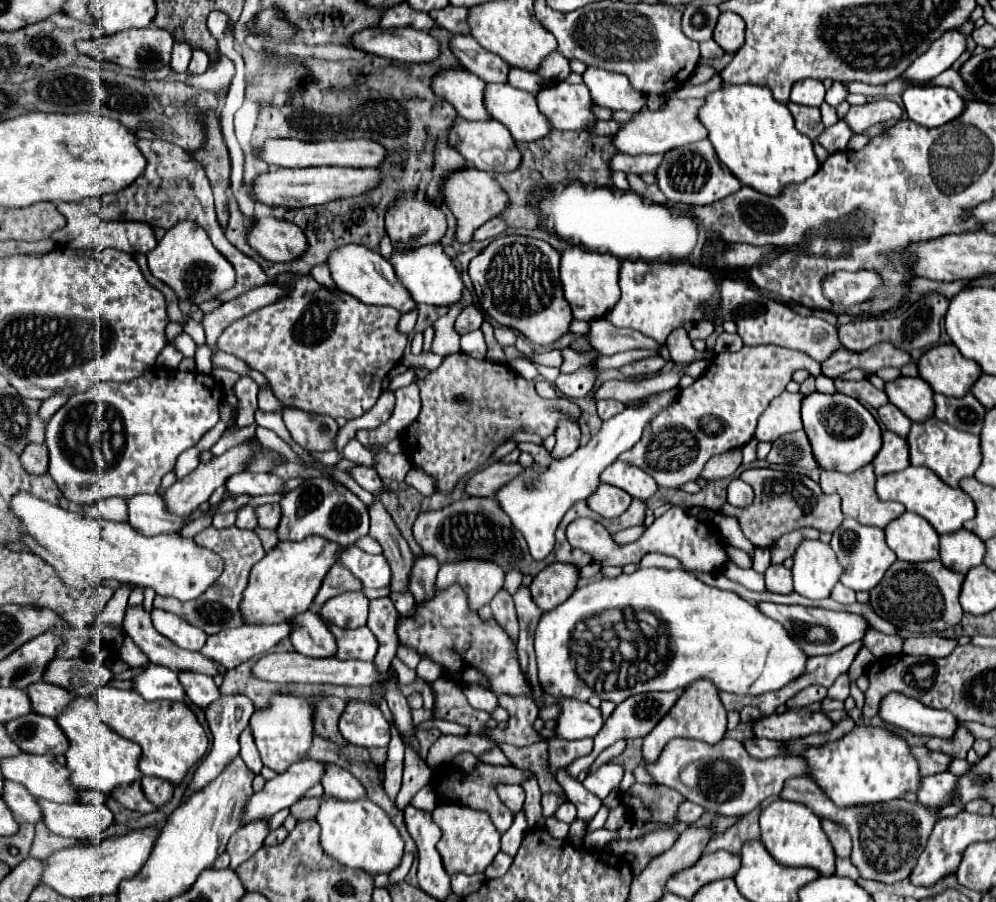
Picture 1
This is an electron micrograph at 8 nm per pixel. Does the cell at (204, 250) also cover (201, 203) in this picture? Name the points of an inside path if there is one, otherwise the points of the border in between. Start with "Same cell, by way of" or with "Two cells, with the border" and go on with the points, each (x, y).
Two cells, with the border (167, 230), (183, 220), (191, 219), (200, 223), (207, 231), (215, 248), (235, 269), (235, 276)

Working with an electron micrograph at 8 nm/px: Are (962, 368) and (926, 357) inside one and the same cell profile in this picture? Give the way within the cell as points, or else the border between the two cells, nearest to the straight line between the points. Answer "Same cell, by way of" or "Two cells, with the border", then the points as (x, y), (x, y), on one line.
Same cell, by way of (933, 360)

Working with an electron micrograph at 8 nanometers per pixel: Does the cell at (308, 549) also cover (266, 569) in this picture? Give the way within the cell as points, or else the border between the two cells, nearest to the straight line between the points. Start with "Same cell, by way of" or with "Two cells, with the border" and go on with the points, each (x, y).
Same cell, by way of (278, 567)

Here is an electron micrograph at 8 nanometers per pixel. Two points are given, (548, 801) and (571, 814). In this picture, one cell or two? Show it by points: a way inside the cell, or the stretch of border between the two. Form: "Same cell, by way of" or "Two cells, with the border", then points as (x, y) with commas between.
Two cells, with the border (553, 815), (553, 812), (555, 812), (555, 810), (561, 804), (563, 804), (563, 802), (566, 802), (567, 800)

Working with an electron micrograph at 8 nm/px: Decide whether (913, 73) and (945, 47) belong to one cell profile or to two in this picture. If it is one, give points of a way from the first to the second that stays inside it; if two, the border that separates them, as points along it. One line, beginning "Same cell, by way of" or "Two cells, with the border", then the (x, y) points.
Same cell, by way of (941, 60)

